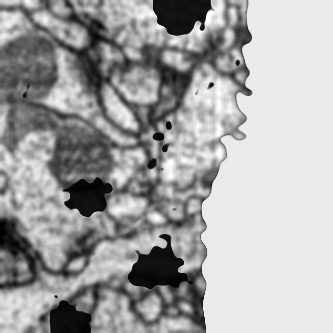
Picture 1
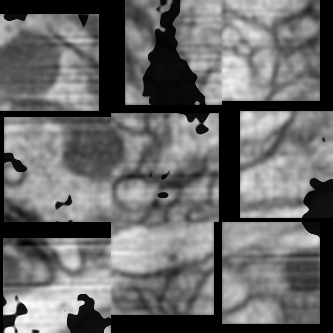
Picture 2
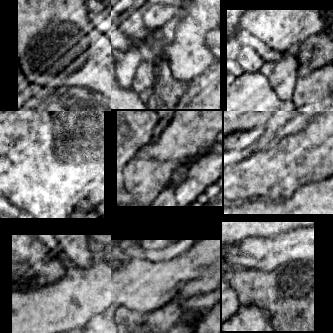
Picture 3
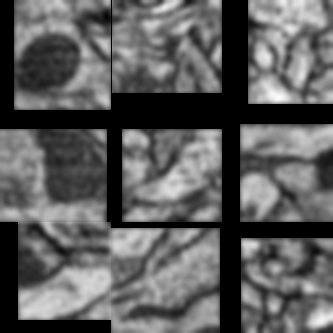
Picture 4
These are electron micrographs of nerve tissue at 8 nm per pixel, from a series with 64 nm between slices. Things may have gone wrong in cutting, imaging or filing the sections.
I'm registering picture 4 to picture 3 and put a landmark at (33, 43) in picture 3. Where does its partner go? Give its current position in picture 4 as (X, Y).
(22, 56)

